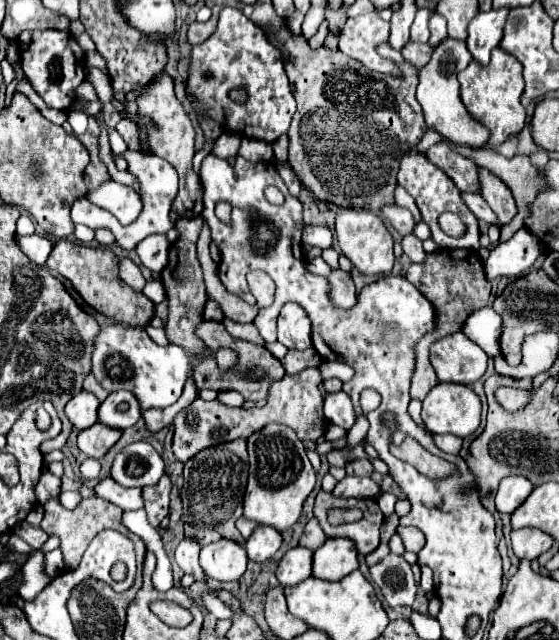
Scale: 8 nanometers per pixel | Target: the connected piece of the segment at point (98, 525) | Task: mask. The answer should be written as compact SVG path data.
M90 497L90 499L82 499L78 503L76 509L72 511L66 511L64 507L60 507L58 499L50 499L46 505L44 505L44 519L42 519L42 529L48 533L48 535L58 535L60 539L60 549L62 549L62 555L64 555L64 565L66 569L76 569L86 547L90 545L90 541L94 539L96 533L100 533L102 529L116 529L124 535L128 535L136 547L136 555L138 555L138 579L140 579L140 573L142 573L142 563L144 563L144 555L146 555L146 545L144 541L130 533L128 527L122 523L122 509L116 507L114 503L106 501L106 499L100 499L100 497Z

